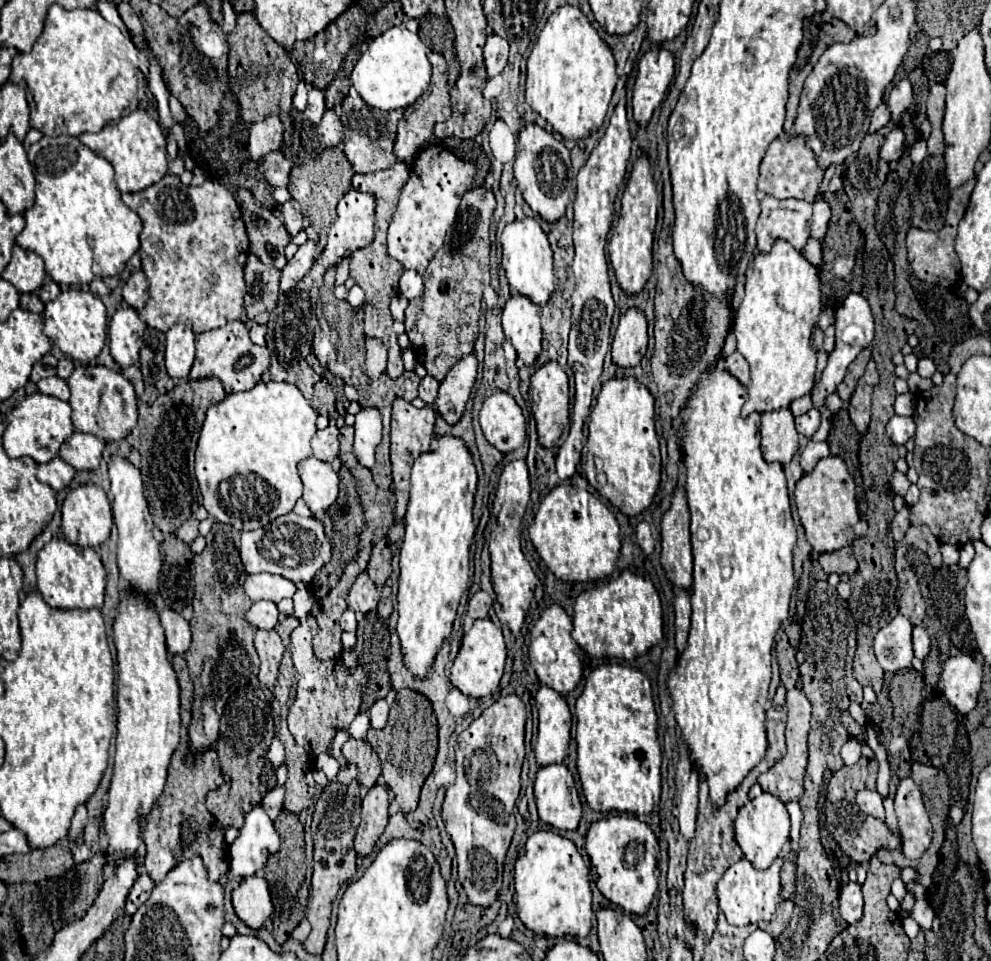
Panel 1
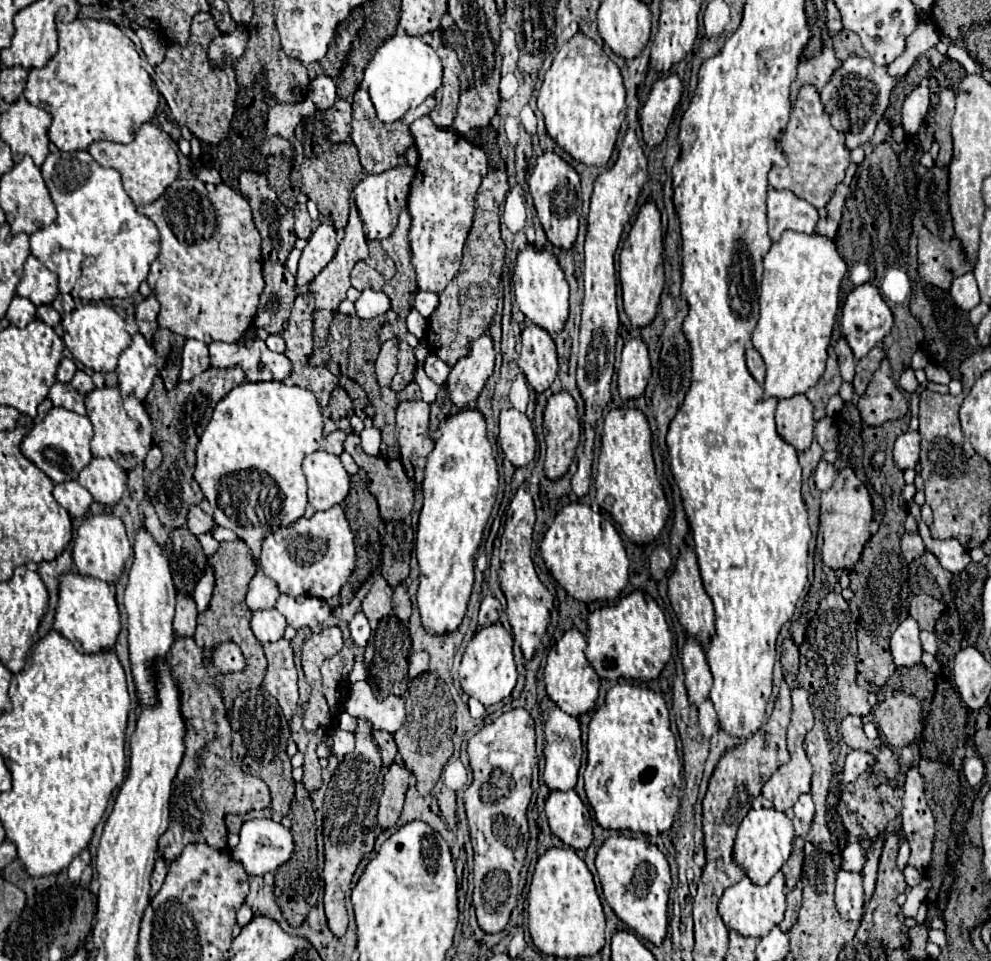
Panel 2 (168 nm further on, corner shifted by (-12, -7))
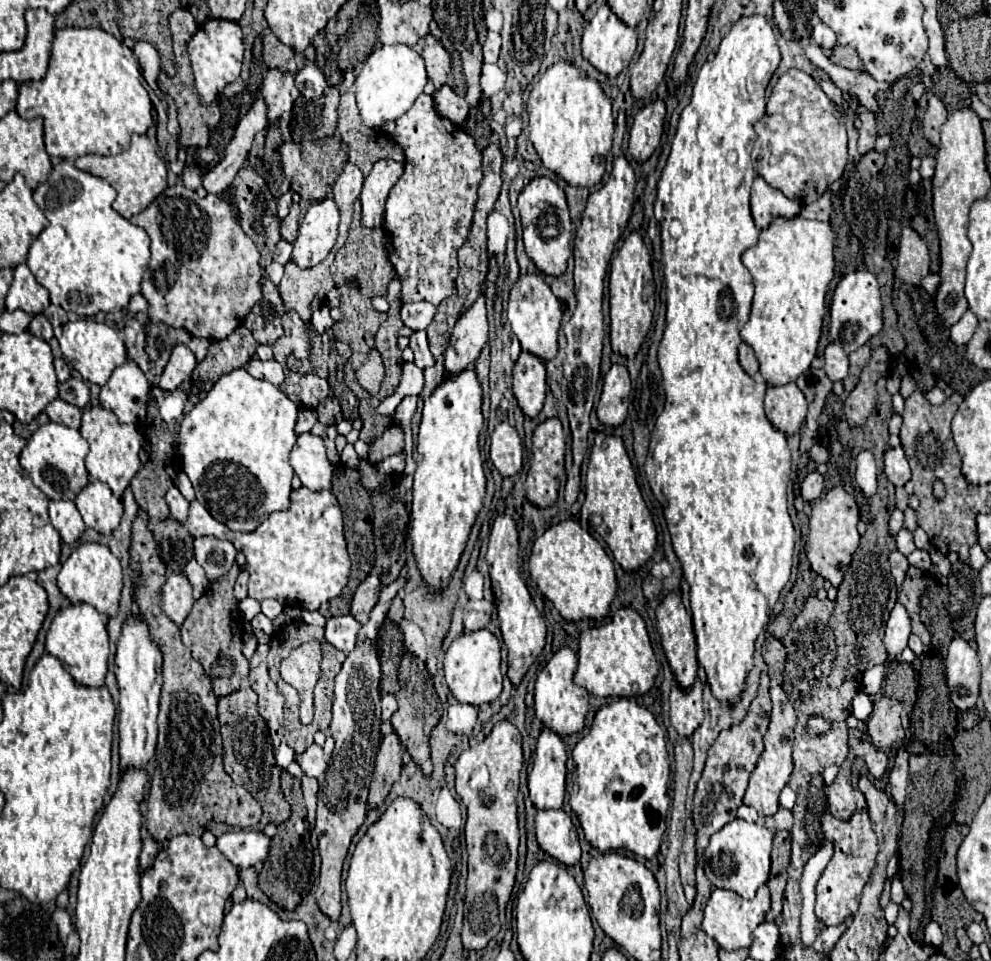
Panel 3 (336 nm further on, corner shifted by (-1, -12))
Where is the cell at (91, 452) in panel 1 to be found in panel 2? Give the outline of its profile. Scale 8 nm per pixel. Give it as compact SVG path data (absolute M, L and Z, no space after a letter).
M92 457L92 461L80 471L78 481L98 503L114 505L126 495L126 471L110 457Z

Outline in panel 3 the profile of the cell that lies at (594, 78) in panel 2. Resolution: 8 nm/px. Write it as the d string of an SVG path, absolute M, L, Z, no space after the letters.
M557 62L547 68L547 72L541 76L539 84L533 86L529 102L527 102L527 114L529 114L529 138L543 162L545 168L553 170L557 176L561 176L569 186L579 188L591 188L601 182L605 174L605 162L611 152L611 138L613 138L613 112L611 102L603 94L597 80L589 80L589 76L575 68L569 62Z

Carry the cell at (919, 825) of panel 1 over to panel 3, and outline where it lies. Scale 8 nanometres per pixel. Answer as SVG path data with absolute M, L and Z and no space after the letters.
M899 750L893 762L893 768L889 772L889 794L893 794L899 814L903 812L903 800L905 800L905 788L907 788L907 756L909 754L905 750Z

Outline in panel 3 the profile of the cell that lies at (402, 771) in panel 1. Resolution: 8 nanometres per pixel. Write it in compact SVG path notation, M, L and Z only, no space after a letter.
M405 652L405 656L401 658L401 666L399 666L399 684L401 684L401 690L397 692L399 708L391 716L393 730L397 732L401 744L409 750L411 758L421 766L423 774L431 774L433 766L429 760L429 734L431 734L431 728L439 722L443 710L441 710L437 692L433 688L433 680L425 668L425 662L419 656Z

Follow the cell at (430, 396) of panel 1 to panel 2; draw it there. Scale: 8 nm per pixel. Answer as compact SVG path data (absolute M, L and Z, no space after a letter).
M430 353L430 355L426 357L426 361L424 361L424 371L426 371L426 375L428 375L438 387L444 387L444 385L446 385L450 369L448 369L448 365L444 365L438 357L432 357L432 353Z

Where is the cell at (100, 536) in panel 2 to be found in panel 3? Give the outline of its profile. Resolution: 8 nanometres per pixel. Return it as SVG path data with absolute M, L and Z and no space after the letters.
M81 544L73 550L73 554L67 558L63 564L59 576L57 576L57 586L61 594L71 602L71 604L81 604L87 602L91 604L99 614L113 618L119 608L121 600L121 564L117 556L107 546L99 544Z

